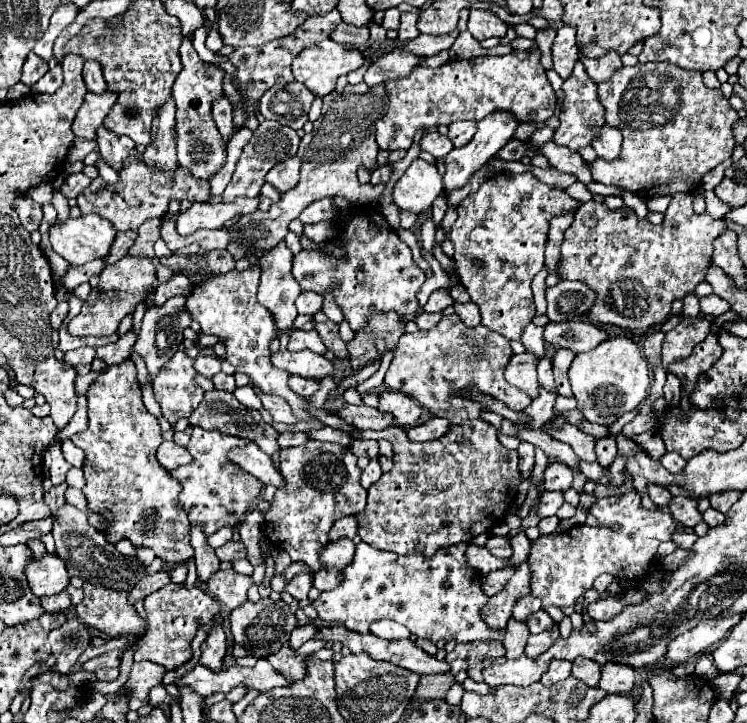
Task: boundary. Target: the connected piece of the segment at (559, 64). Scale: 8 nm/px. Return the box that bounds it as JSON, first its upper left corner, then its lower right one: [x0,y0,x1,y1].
[552,25,578,79]

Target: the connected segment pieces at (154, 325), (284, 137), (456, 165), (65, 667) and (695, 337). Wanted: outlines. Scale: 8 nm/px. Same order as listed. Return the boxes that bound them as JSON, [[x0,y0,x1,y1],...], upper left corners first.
[[134,297,190,383],[222,121,300,201],[444,113,518,193],[48,617,90,675],[662,317,712,365]]

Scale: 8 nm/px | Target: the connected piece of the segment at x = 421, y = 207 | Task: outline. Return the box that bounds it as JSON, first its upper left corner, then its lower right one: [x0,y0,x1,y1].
[392,159,442,213]

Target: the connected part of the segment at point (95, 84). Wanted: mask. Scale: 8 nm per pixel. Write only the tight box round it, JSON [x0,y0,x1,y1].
[84,61,106,93]

